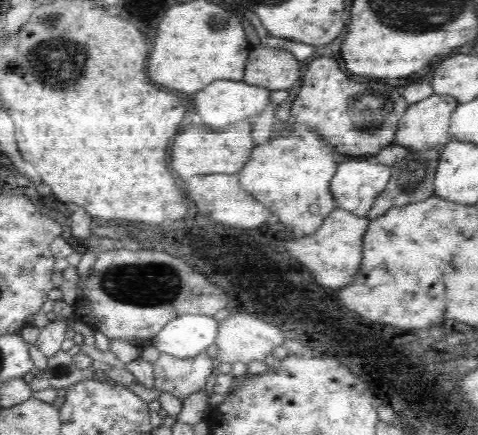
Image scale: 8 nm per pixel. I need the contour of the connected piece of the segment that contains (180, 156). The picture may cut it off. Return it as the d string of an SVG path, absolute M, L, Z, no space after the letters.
M246 120L232 122L222 129L196 128L196 126L186 126L174 142L170 150L170 164L176 170L176 174L186 180L196 174L226 173L234 174L242 168L242 164L248 160L250 148L252 148L252 136L250 124Z

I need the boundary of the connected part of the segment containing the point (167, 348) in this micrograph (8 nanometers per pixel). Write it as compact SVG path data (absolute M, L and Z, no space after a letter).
M184 313L171 318L152 337L159 351L184 358L204 351L214 342L217 321L212 315Z

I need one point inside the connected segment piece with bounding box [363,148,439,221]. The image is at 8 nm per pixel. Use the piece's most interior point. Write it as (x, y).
(411, 179)

